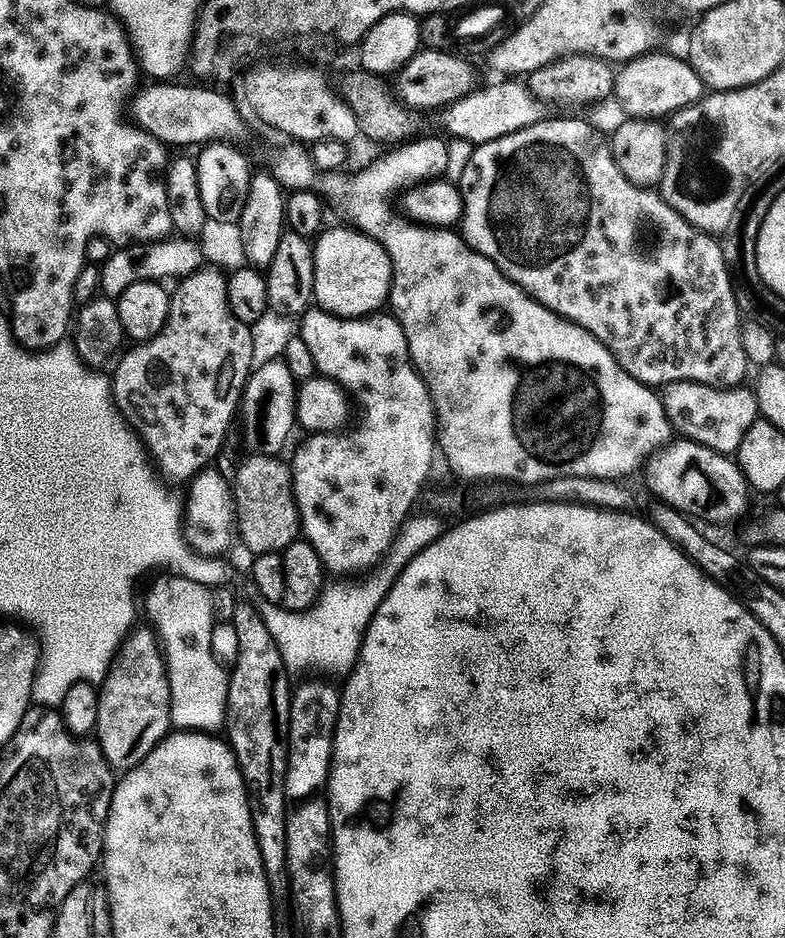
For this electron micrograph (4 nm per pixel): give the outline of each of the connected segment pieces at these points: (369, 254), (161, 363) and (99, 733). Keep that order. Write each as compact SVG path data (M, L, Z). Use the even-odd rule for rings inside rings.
M332 228L315 241L315 303L334 316L363 318L379 313L383 309L380 307L389 303L392 263L383 244L371 240L359 230L348 228Z
M207 267L204 269L201 269L199 272L196 272L193 276L185 277L183 280L179 281L178 287L180 289L175 289L175 291L172 292L172 305L170 306L170 314L168 315L168 321L166 322L166 326L158 335L155 336L152 340L145 340L143 342L137 343L135 345L136 348L133 350L133 352L125 351L123 355L119 357L118 363L115 365L116 368L116 380L114 376L114 403L120 413L121 416L124 417L126 424L129 428L132 429L133 433L138 437L139 443L141 445L144 444L146 447L148 447L147 455L150 457L152 455L152 460L154 463L157 464L158 467L160 467L160 472L162 475L165 476L168 480L185 480L185 482L191 482L193 481L203 470L207 469L209 465L211 465L213 462L211 462L212 459L215 458L216 455L219 454L220 451L224 448L224 439L228 436L228 431L232 428L232 420L233 424L234 421L237 419L238 413L240 411L240 402L244 395L244 387L248 385L248 377L252 375L252 366L251 366L251 358L253 357L253 347L254 342L252 341L252 330L249 325L243 324L242 321L240 321L238 318L235 317L235 315L232 313L230 302L228 301L228 282L229 277L225 275L223 271L217 270L215 267Z
M137 627L128 638L98 692L100 705L94 736L100 751L104 753L105 764L116 774L127 774L139 766L164 741L164 737L169 735L173 727L172 691L168 681L168 665L164 663L162 648L155 631L151 627L143 627Z

